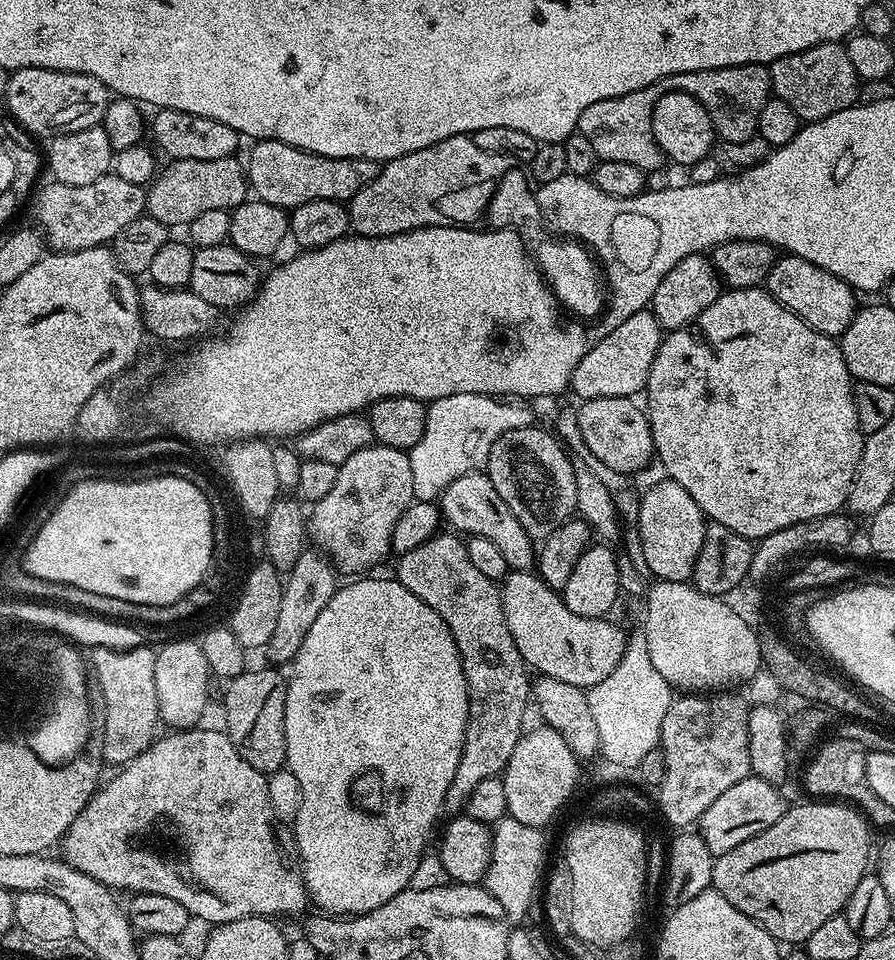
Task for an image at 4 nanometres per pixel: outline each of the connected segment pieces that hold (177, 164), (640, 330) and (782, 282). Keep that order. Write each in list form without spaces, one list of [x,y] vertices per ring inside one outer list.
[[[227,156],[214,162],[172,160],[169,168],[159,173],[146,188],[146,212],[158,222],[169,226],[186,226],[206,210],[229,210],[249,199],[246,168],[239,159]]]
[[[650,310],[630,314],[622,326],[610,330],[602,342],[598,342],[578,362],[572,375],[571,391],[580,395],[581,401],[594,398],[618,398],[619,396],[635,397],[636,392],[643,393],[648,386],[650,366],[654,366],[654,358],[660,349],[662,329],[656,320],[656,315]]]
[[[787,254],[781,255],[770,270],[766,281],[766,290],[782,306],[786,306],[802,322],[806,322],[814,330],[833,338],[844,335],[846,326],[858,311],[857,293],[842,278],[822,270],[822,266],[814,266],[806,262],[806,258],[798,258]]]

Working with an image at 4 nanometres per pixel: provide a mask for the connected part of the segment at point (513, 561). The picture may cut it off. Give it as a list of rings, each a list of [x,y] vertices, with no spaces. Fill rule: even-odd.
[[[487,471],[467,472],[462,474],[462,478],[454,478],[454,482],[450,482],[450,486],[446,486],[440,493],[438,507],[443,519],[447,523],[449,520],[453,524],[451,527],[457,533],[481,536],[494,542],[494,546],[498,546],[499,552],[506,557],[509,569],[528,570],[533,567],[533,541],[522,526],[522,522],[518,522],[518,518],[514,518],[510,506],[506,506],[506,502],[502,502],[498,490],[494,490],[494,482],[490,482]]]

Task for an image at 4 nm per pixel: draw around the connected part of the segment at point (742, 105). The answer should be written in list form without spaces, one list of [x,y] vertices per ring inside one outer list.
[[[762,64],[674,74],[650,86],[642,86],[642,90],[634,90],[634,94],[622,94],[618,98],[594,102],[594,106],[586,106],[578,125],[579,135],[590,141],[600,160],[630,162],[630,166],[638,166],[645,174],[652,174],[666,164],[664,151],[656,145],[652,115],[658,98],[668,92],[688,92],[695,96],[696,101],[710,114],[713,133],[719,139],[721,136],[724,144],[733,144],[746,142],[757,135],[758,114],[762,114],[762,106],[766,106],[770,99],[772,80],[768,77],[768,68]]]

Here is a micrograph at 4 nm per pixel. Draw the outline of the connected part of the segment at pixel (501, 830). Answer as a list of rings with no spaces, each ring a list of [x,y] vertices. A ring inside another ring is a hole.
[[[505,816],[494,825],[492,832],[492,857],[488,863],[488,873],[482,884],[502,906],[504,916],[509,921],[520,922],[528,912],[532,899],[537,899],[542,877],[546,872],[544,866],[544,840],[539,831],[531,827],[521,827],[512,816]],[[537,887],[537,890],[536,890]],[[516,920],[516,921],[515,921]]]

